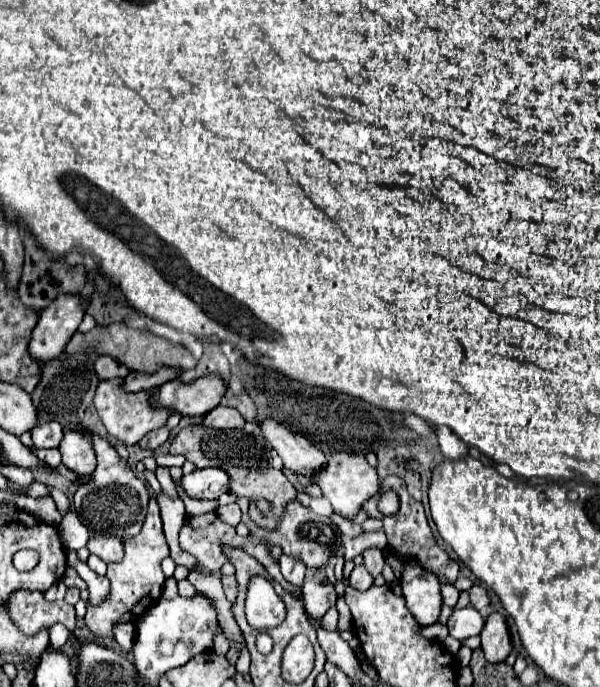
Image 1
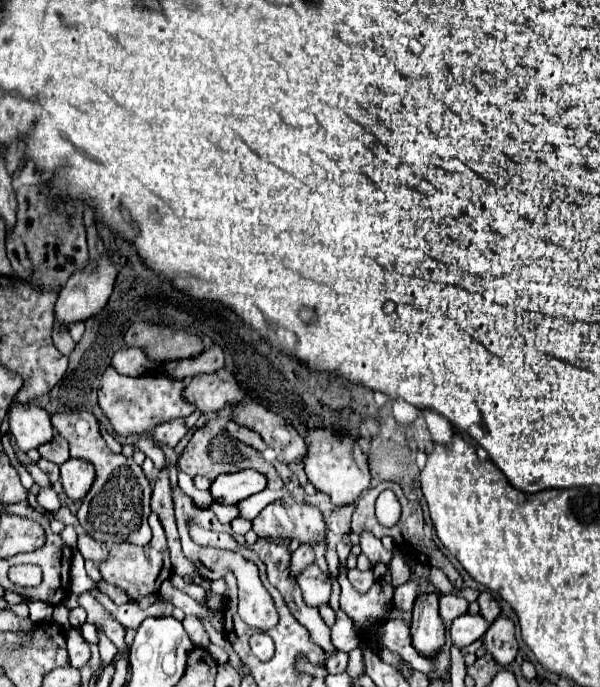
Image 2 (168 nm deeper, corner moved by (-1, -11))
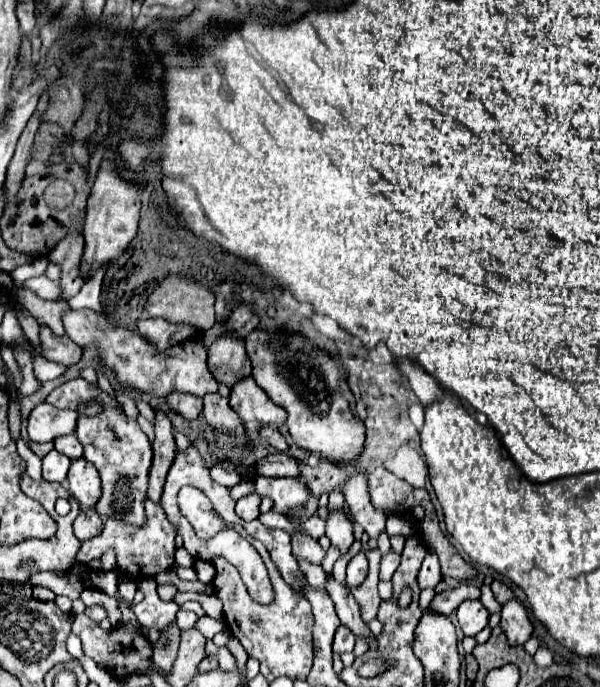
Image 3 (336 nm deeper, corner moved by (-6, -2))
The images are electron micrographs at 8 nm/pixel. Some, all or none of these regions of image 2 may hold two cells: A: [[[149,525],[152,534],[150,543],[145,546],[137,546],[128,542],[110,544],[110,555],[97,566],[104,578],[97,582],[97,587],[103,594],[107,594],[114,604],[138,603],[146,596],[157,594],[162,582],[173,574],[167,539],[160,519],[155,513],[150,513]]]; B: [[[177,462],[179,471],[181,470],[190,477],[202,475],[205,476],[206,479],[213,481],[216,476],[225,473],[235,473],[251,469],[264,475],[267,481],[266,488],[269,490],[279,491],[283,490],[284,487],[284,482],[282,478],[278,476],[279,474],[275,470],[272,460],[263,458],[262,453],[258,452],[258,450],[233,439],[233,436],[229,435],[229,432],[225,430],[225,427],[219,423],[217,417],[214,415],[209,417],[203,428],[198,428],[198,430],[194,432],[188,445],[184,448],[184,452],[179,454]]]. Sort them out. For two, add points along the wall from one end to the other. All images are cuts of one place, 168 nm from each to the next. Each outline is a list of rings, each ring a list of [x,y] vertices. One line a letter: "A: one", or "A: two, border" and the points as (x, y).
A: two, border (103, 580), (120, 587), (129, 601)
B: one

